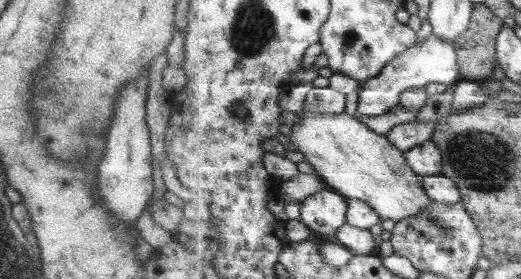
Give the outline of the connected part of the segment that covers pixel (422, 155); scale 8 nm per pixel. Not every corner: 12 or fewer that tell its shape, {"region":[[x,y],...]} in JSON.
{"region":[[432,140],[405,157],[416,174],[443,174],[443,154]]}

